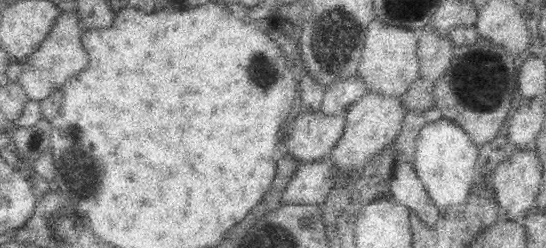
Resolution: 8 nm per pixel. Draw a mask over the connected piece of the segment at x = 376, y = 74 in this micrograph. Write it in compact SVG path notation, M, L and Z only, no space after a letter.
M375 20L367 26L365 42L361 48L361 60L359 60L359 68L357 68L357 82L363 84L364 94L400 100L411 90L419 74L416 54L417 35L418 32L411 30L381 26Z

